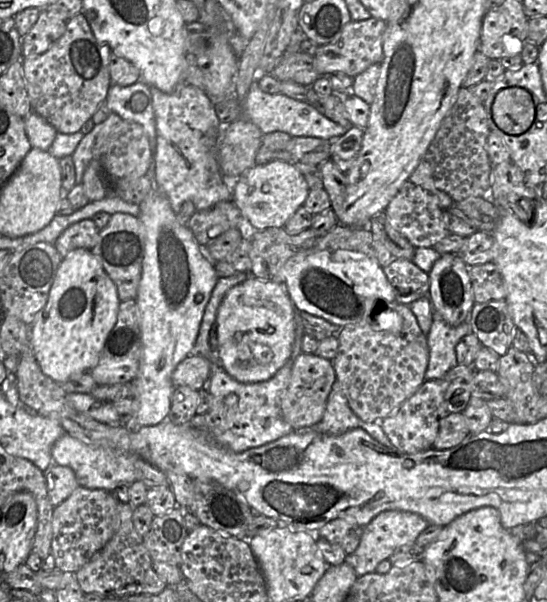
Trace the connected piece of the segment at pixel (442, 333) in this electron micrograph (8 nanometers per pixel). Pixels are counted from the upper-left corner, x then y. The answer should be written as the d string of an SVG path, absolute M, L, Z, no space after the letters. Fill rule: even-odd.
M434 310L432 325L426 335L429 361L425 372L425 380L444 378L445 374L458 364L455 347L470 332L468 321L458 326L451 326Z

